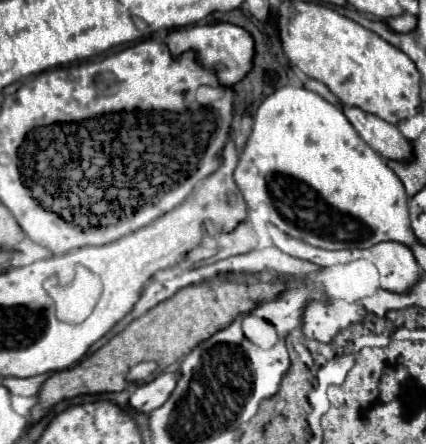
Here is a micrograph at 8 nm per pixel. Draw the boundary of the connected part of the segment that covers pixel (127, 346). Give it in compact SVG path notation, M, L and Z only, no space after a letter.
M214 278L210 284L182 288L172 298L148 310L144 316L132 320L124 332L110 338L110 342L104 344L100 350L96 350L92 356L84 358L82 362L78 362L68 370L52 374L38 392L38 402L30 412L30 426L38 424L38 420L44 418L52 406L70 400L74 396L110 394L110 392L126 390L128 388L126 374L132 366L140 362L156 362L158 370L162 372L164 368L186 356L198 342L210 338L214 330L228 326L238 314L250 312L258 302L278 296L282 292L282 286L284 280L246 286L246 284L236 284L234 280L220 282L220 278Z

